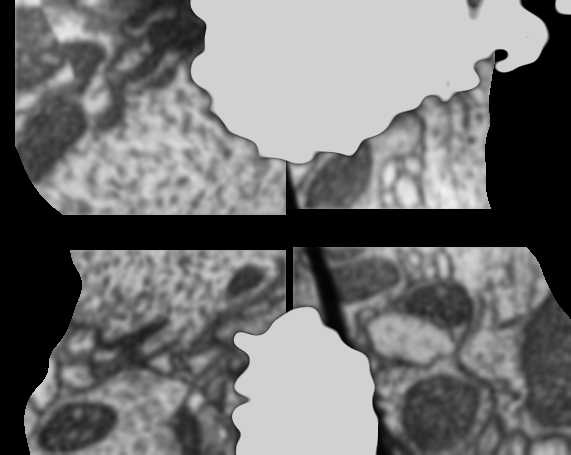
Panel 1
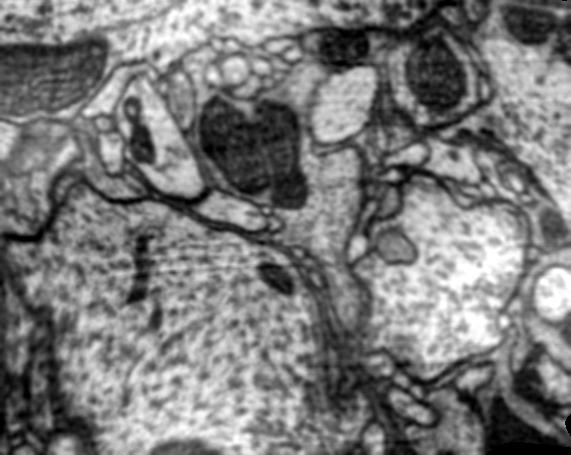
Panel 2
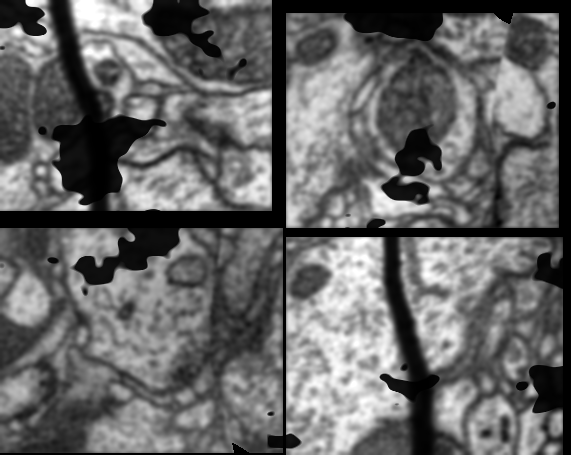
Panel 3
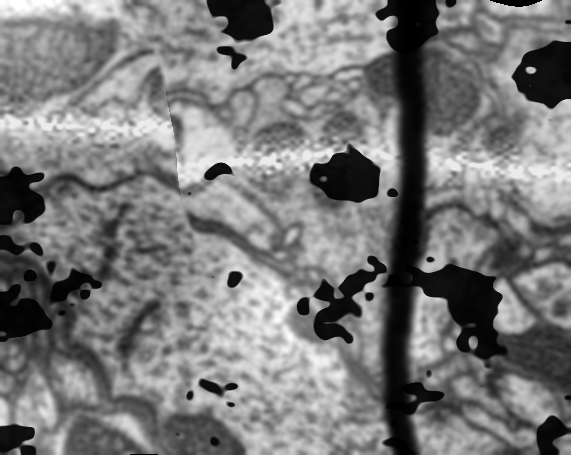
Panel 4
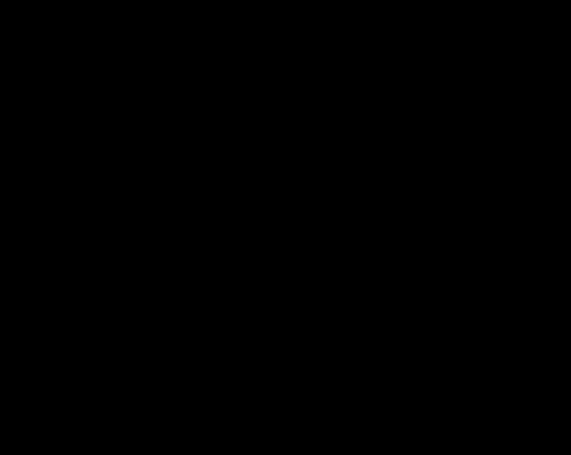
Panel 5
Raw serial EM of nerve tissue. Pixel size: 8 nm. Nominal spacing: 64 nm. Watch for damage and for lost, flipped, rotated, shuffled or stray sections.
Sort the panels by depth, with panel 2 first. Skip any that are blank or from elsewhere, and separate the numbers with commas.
2, 3, 4, 1

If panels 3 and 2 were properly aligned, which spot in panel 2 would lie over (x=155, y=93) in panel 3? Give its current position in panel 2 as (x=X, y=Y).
(x=96, y=128)

